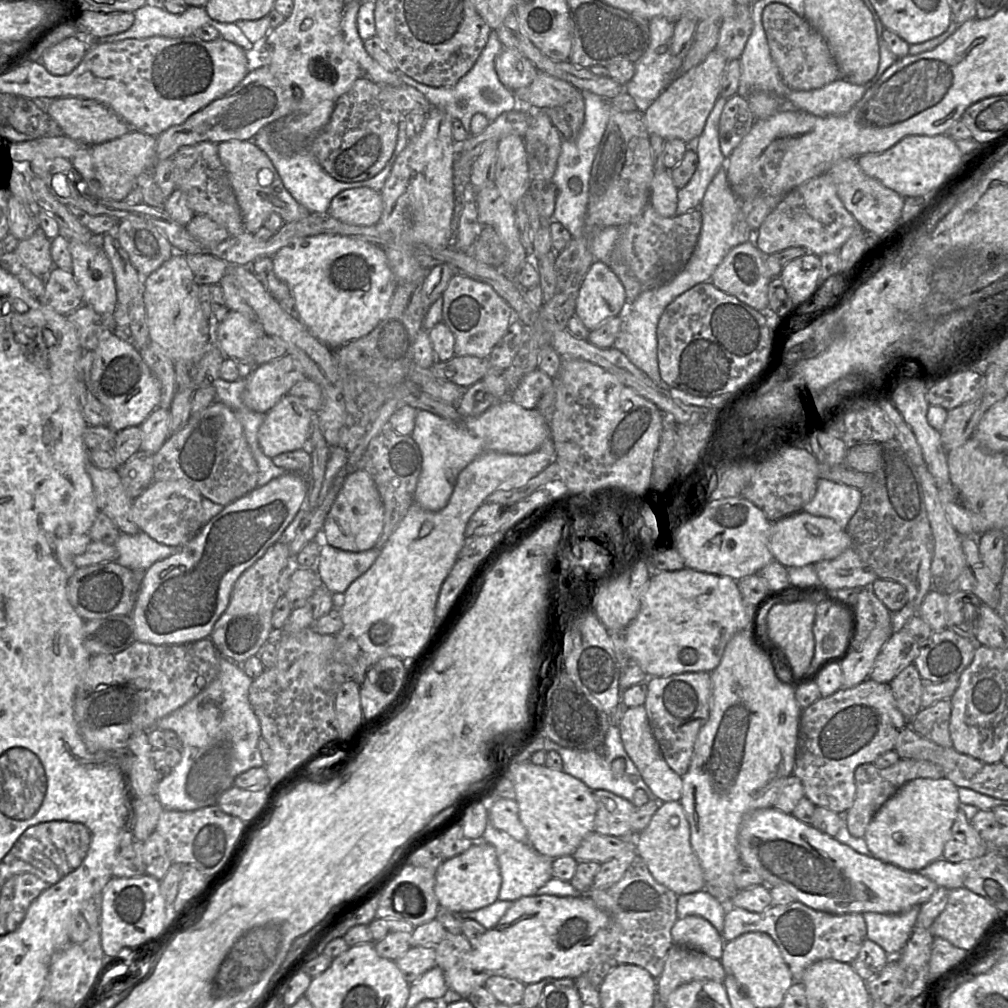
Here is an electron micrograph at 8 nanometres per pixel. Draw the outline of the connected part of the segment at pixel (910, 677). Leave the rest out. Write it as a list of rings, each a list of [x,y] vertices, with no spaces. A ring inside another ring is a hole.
[[[912,663],[902,669],[889,683],[898,709],[907,723],[918,714],[921,707],[923,680]]]

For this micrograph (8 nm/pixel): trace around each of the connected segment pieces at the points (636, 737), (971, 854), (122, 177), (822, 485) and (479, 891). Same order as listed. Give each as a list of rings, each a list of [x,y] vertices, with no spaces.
[[[643,705],[626,708],[618,724],[625,751],[636,765],[642,779],[660,802],[679,801],[682,793],[682,777],[666,763],[661,753]]]
[[[959,809],[951,828],[951,836],[945,843],[942,858],[959,863],[979,858],[987,851],[988,843],[981,838],[965,813]]]
[[[130,131],[105,143],[84,146],[71,160],[89,191],[101,199],[122,201],[136,187],[137,177],[156,163],[156,137]]]
[[[825,478],[817,481],[813,498],[803,507],[804,512],[833,519],[846,529],[862,499],[862,491]]]
[[[475,841],[465,852],[445,859],[435,872],[434,892],[439,905],[454,912],[476,911],[498,900],[502,883],[497,853],[489,843]]]

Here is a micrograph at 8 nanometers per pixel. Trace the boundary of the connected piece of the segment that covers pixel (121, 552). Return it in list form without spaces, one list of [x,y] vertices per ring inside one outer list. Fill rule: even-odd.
[[[143,531],[133,535],[120,533],[114,546],[118,552],[115,562],[135,571],[146,571],[155,562],[168,558],[181,548],[161,544]]]

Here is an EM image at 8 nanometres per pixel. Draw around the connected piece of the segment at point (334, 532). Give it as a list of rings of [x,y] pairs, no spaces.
[[[356,469],[346,476],[332,504],[322,529],[323,543],[348,552],[373,548],[382,532],[384,506],[375,482],[364,470]]]

